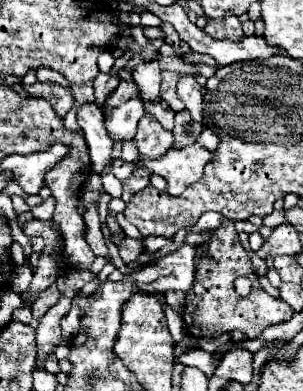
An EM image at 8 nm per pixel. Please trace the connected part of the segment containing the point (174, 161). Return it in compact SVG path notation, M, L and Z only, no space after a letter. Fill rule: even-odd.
M198 143L184 149L170 149L164 157L154 161L140 159L144 167L152 169L168 181L170 195L180 195L188 185L196 183L202 177L204 165L208 165L208 161L212 161L212 153Z

